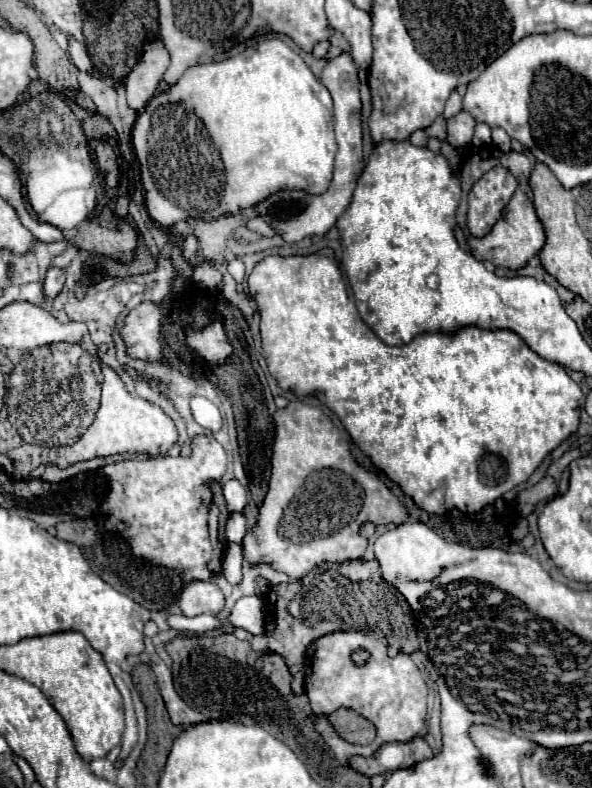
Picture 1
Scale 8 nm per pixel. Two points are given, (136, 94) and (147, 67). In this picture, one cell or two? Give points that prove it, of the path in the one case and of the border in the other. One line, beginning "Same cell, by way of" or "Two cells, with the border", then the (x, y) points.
Same cell, by way of (145, 81)

